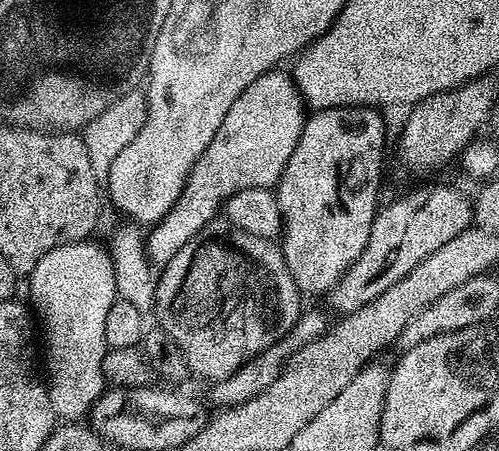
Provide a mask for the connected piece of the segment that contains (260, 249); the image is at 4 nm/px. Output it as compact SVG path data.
M216 218L212 222L208 222L191 240L184 242L180 254L176 254L176 258L172 258L172 262L165 264L161 272L157 277L157 288L155 290L155 300L152 309L153 315L158 315L158 320L156 320L157 327L163 328L168 334L168 338L172 338L172 342L176 342L176 346L180 346L180 350L188 362L191 373L195 377L197 375L203 376L204 379L208 380L207 382L215 382L228 378L242 364L246 364L250 359L256 358L258 354L266 351L273 343L284 338L292 330L292 326L304 311L304 305L302 305L303 297L300 295L296 282L284 262L281 247L274 240L265 240L256 234L248 234L244 230L240 230L225 218Z

